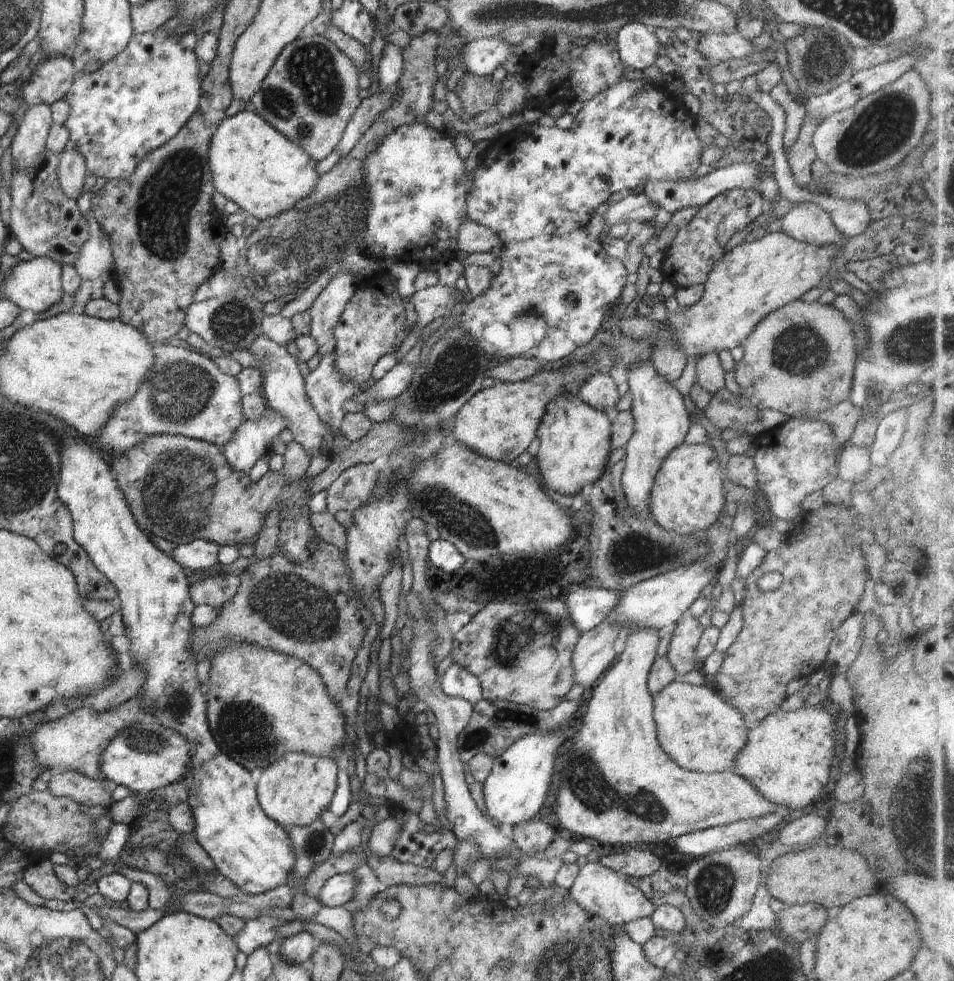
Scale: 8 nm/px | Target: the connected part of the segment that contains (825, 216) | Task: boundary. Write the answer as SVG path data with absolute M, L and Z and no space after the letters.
M813 202L793 206L782 216L782 233L813 246L842 246L846 238L832 224L830 214Z

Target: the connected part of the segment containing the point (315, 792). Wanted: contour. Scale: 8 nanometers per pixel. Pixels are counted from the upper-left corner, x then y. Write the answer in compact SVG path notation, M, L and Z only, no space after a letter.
M290 752L276 764L264 768L257 784L258 802L268 818L282 828L308 826L328 810L337 788L338 766L335 758L310 756L304 752Z

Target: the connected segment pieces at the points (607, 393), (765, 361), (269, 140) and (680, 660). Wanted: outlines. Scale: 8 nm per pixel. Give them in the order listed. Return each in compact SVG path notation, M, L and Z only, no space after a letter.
M606 371L597 372L579 386L577 396L598 411L615 408L620 394L614 380Z
M798 300L770 312L742 342L744 358L735 364L736 382L742 396L758 409L771 409L784 415L796 412L824 412L848 399L854 376L858 347L850 322L834 306Z
M252 110L225 117L216 126L208 146L213 190L260 221L280 216L314 192L319 178L316 164L298 144L290 142Z
M690 613L685 614L672 633L666 658L678 677L684 677L692 670L701 668L696 658L696 646L704 630L698 619Z

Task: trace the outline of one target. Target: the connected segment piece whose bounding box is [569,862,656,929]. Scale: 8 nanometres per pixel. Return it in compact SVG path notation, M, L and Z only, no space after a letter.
M588 862L580 868L574 885L569 890L571 900L578 906L582 906L586 912L621 929L630 920L651 918L656 910L656 906L638 888L629 883L627 878L614 873L610 868L598 862Z

